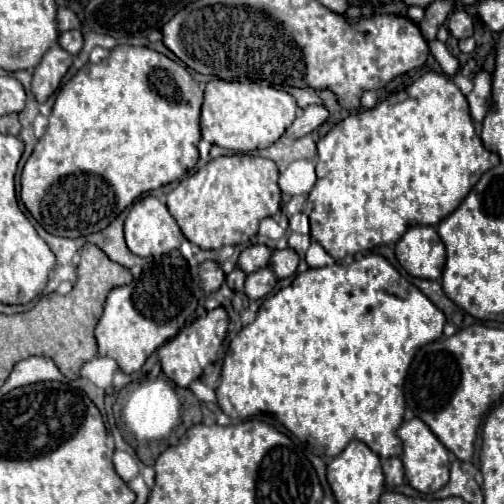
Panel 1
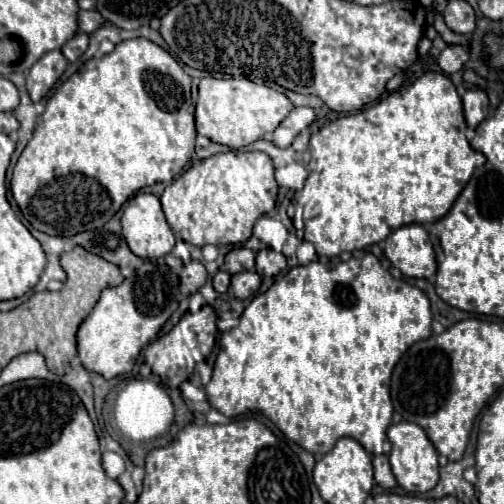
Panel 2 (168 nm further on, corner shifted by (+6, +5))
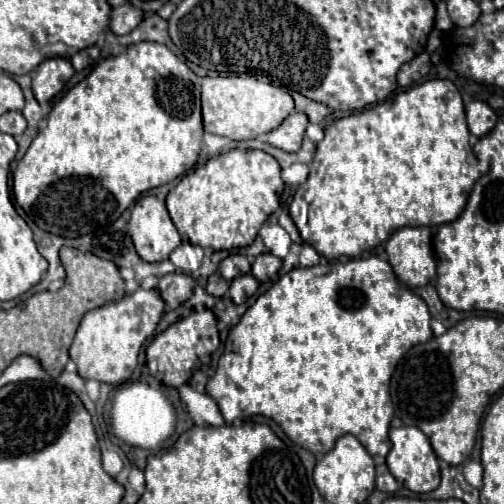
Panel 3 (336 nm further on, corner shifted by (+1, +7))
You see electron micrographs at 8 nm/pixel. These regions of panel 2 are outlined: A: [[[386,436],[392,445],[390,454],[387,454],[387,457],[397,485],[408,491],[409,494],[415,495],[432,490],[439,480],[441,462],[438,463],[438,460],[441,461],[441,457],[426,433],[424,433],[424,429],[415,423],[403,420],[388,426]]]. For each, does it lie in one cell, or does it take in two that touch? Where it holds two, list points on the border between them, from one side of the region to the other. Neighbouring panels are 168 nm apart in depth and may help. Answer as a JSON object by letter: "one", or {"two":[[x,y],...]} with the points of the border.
{"A":"one"}

